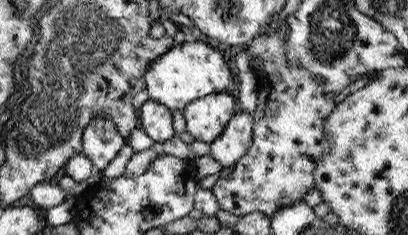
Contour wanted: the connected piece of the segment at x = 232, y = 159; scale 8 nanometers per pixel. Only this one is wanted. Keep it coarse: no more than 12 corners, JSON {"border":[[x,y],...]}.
{"border":[[240,112],[210,143],[211,158],[231,167],[247,154],[253,113]]}

